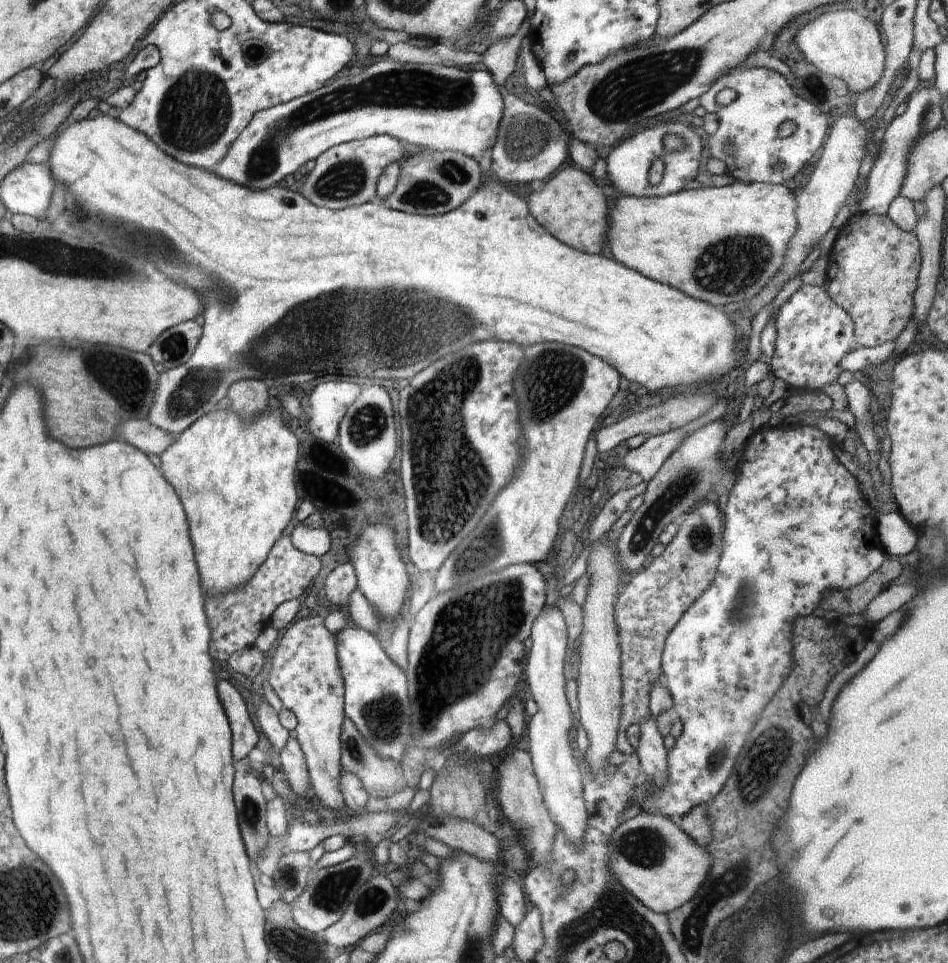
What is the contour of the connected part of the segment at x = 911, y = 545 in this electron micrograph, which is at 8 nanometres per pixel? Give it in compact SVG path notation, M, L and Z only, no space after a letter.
M886 509L876 516L877 541L886 554L904 556L916 548L919 536L898 510L889 512Z

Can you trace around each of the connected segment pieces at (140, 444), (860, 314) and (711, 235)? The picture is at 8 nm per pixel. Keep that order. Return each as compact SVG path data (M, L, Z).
M126 420L120 424L119 439L144 451L148 456L160 456L175 441L174 436L166 434L148 420Z
M853 214L841 230L840 236L828 253L830 262L825 290L831 300L852 318L856 346L873 347L894 342L914 314L913 296L922 264L919 240L914 232L900 230L887 214L876 216L870 222L865 222L858 214Z
M743 181L723 188L692 184L682 191L662 197L622 195L609 210L606 242L613 260L661 284L680 290L695 300L720 309L758 295L783 264L788 242L796 233L797 201L786 186Z

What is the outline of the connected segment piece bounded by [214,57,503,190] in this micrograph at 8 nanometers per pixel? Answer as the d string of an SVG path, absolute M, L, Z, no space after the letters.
M385 57L364 67L358 74L338 76L334 82L328 81L310 94L257 112L242 134L232 142L228 154L214 168L214 173L252 190L267 190L296 172L302 164L316 160L329 148L377 135L387 135L436 151L459 151L479 159L485 150L493 147L502 116L503 94L498 92L488 70L464 72L450 64L402 63Z

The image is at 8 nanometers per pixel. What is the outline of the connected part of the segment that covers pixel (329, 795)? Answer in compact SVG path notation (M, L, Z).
M310 616L290 624L284 632L272 656L272 669L268 674L270 686L284 707L296 716L295 732L307 761L310 781L319 798L317 805L330 808L345 805L339 790L342 770L339 734L346 717L345 687L337 655L336 635L326 628L322 616Z

